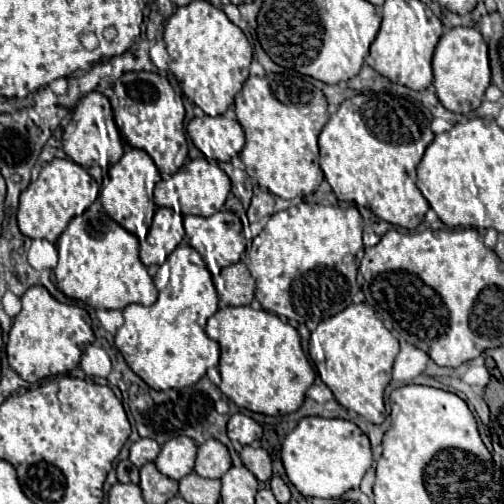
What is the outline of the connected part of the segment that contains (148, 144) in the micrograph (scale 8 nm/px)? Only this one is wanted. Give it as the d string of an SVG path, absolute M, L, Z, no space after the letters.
M133 71L125 73L113 87L117 103L113 117L121 137L135 149L149 153L153 163L163 175L175 175L187 159L187 137L183 129L185 107L181 97L173 91L169 81L157 73Z

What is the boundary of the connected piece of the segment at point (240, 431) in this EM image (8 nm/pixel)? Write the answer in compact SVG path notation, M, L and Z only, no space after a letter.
M237 413L229 419L227 431L229 431L229 439L239 441L241 445L251 445L253 441L259 441L263 435L261 425L243 413Z

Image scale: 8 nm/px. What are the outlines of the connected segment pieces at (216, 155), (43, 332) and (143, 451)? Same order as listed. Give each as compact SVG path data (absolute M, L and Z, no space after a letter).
M223 115L219 117L195 117L187 125L193 145L209 159L209 161L231 161L237 157L245 145L243 129L237 121L231 121Z
M41 285L29 287L21 297L23 309L13 319L7 341L7 359L9 365L29 383L37 383L51 375L63 375L73 371L79 365L79 359L87 345L95 343L93 323L89 313L83 307L59 303L49 295Z
M139 439L139 441L135 441L131 445L129 459L131 459L131 463L135 467L143 467L145 463L155 461L155 457L159 455L159 451L161 451L161 447L157 445L157 441L153 441L153 439Z

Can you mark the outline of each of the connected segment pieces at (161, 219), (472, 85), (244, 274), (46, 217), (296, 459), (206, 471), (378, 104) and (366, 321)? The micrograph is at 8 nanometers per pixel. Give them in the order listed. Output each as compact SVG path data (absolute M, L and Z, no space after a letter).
M159 207L146 239L140 242L139 256L143 265L151 265L148 267L151 276L157 273L157 265L161 265L167 255L181 243L183 235L183 215L167 207Z
M455 27L447 31L435 49L433 55L433 85L439 101L445 109L453 113L471 113L475 111L485 95L485 89L491 85L491 69L487 43L481 33L473 27Z
M239 261L225 267L213 281L220 301L226 306L249 305L253 301L256 283L245 263Z
M53 159L41 169L37 181L29 183L29 187L19 197L19 231L29 239L47 239L49 243L55 243L65 231L67 223L73 217L83 214L97 199L97 193L97 181L81 165L71 159Z
M303 417L281 445L281 461L289 481L299 493L325 499L339 497L345 491L359 487L365 471L373 465L367 435L351 421L325 417Z
M209 439L203 445L199 445L195 471L201 477L221 479L227 473L229 467L231 467L231 455L229 455L227 447L221 441Z
M389 93L345 99L319 135L319 165L339 201L369 207L379 219L417 229L429 203L415 185L415 169L425 153L423 133Z
M365 303L349 305L339 315L325 319L309 339L309 357L323 383L343 407L359 413L369 423L385 421L383 393L391 381L391 367L397 353L399 341L383 327L377 313Z

